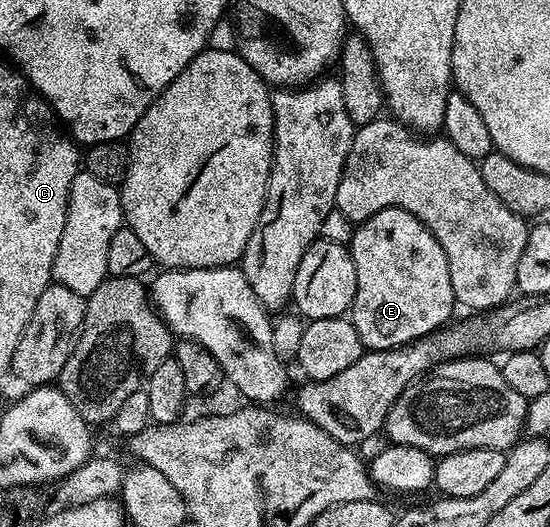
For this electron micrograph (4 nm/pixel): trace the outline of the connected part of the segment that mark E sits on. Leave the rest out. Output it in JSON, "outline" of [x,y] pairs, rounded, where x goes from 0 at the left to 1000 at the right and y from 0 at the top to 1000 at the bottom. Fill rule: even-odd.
{"outline":[[[722,389],[705,397],[691,397],[691,404],[669,412],[645,429],[644,448],[633,467],[640,495],[647,503],[647,564],[636,581],[633,603],[636,615],[647,624],[647,632],[655,632],[655,647],[665,666],[711,666],[716,658],[735,658],[740,651],[749,651],[755,643],[769,643],[773,636],[784,636],[787,628],[798,626],[820,611],[818,596],[824,594],[825,583],[829,584],[829,569],[824,560],[822,518],[815,503],[815,488],[807,480],[807,472],[800,472],[800,457],[793,457],[793,450],[785,450],[782,436],[749,404],[742,404]]]}

